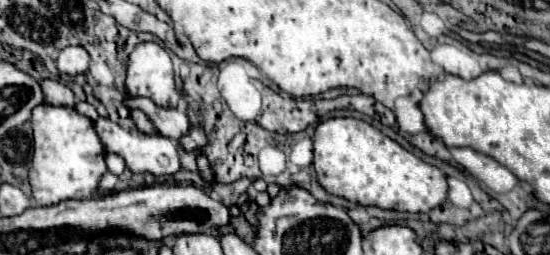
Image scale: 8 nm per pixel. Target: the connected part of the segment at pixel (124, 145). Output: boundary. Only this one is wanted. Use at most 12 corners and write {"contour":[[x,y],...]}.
{"contour":[[109,118],[95,120],[105,152],[131,172],[181,170],[177,144],[161,134],[139,138]]}

